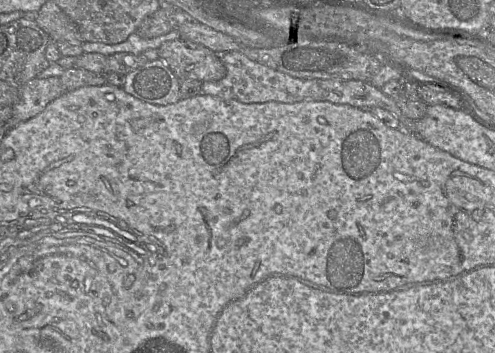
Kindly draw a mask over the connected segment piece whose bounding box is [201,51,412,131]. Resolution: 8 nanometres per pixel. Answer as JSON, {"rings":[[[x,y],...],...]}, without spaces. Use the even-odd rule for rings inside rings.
{"rings":[[[240,51],[221,54],[226,75],[219,81],[202,83],[201,93],[223,100],[237,100],[241,103],[265,103],[270,101],[296,103],[302,101],[329,101],[334,104],[348,104],[360,109],[383,108],[392,113],[402,123],[402,128],[412,131],[412,121],[403,115],[393,98],[369,82],[359,80],[300,79],[269,68],[249,59]]]}

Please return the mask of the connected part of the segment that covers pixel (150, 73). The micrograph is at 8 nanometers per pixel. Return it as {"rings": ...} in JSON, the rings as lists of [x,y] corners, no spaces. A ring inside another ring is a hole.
{"rings":[[[159,58],[126,74],[122,88],[131,96],[155,105],[174,104],[181,99],[180,80]]]}

